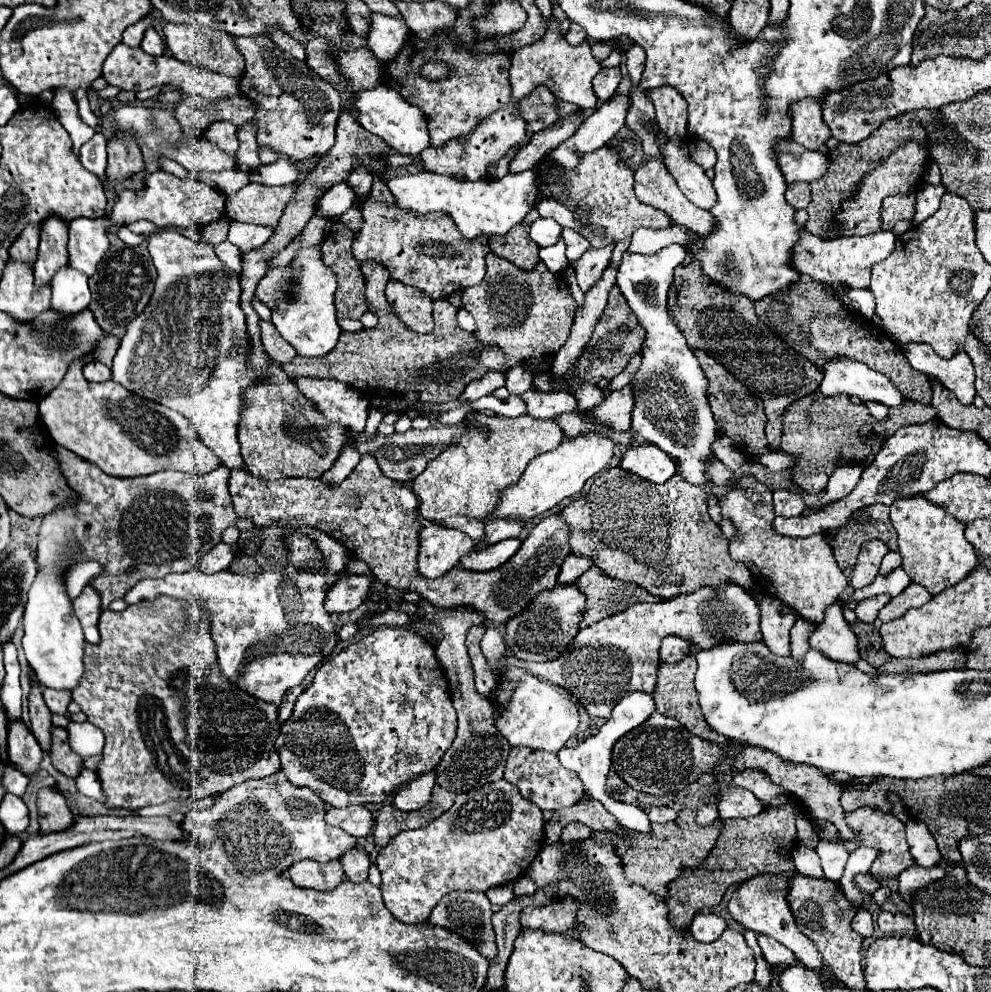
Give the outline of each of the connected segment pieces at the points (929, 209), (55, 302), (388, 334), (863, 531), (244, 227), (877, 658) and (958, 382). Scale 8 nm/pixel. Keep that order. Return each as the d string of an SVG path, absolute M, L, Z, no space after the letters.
M923 185L917 193L917 205L915 205L915 215L913 215L913 227L929 219L937 209L939 209L939 199L945 193L941 185Z
M65 267L51 281L51 309L65 317L73 317L89 307L91 293L87 287L87 277L71 267Z
M377 261L361 263L361 271L367 281L367 305L379 317L375 329L363 329L359 333L341 333L339 343L323 357L307 359L295 357L291 363L283 365L283 371L291 377L323 377L335 379L363 391L367 397L377 395L379 387L387 389L387 395L401 395L403 391L415 389L421 401L447 403L457 399L465 387L481 379L489 371L507 373L505 355L497 345L483 345L471 331L463 331L457 325L457 309L447 299L433 301L435 329L427 335L409 331L397 313L391 309L385 297L385 285L389 281L387 267Z
M871 505L855 511L843 527L835 529L833 535L825 539L831 545L835 561L843 571L855 567L859 549L869 539L887 543L891 551L897 549L897 535L889 521L889 507L883 505Z
M231 221L227 241L237 245L241 249L241 253L247 253L251 249L261 247L271 237L271 233L273 233L271 227L259 227L259 225L251 225L251 223Z
M855 621L853 631L859 639L859 651L861 651L861 659L865 659L867 663L871 663L873 667L881 667L887 663L887 659L891 659L887 655L887 651L883 649L883 639L879 635L879 631L863 621Z
M909 343L905 345L905 355L913 369L927 373L941 381L949 391L957 395L961 403L973 403L975 397L975 369L969 355L961 349L951 359L939 357L931 345Z

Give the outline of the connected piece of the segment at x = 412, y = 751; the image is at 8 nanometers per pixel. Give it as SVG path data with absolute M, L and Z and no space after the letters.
M377 627L371 633L363 635L363 639L351 643L347 649L343 649L341 653L333 655L331 659L327 659L315 673L313 683L297 697L295 707L293 707L293 715L287 719L287 723L281 727L281 733L275 741L275 749L279 753L281 759L281 771L287 775L287 779L297 785L297 787L309 787L313 793L317 793L327 805L331 807L349 807L349 805L377 805L377 803L385 803L389 799L389 795L393 791L397 791L399 787L403 787L407 781L427 773L427 769L435 769L437 763L441 761L443 753L451 747L453 739L455 739L455 729L457 729L457 719L455 719L455 709L451 703L451 691L449 691L449 681L443 673L443 667L439 665L437 657L435 657L435 649L433 645L419 633L409 631L405 627Z

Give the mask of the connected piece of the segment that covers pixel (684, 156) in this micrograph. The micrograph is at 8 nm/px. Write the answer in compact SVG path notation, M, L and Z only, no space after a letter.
M667 141L663 145L665 165L675 177L683 195L697 207L711 211L717 205L717 193L705 171L691 161L687 145L683 141Z

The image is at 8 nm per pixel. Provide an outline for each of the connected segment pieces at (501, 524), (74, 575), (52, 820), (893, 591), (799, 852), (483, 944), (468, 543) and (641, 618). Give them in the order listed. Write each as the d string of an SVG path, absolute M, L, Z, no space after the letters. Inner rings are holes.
M489 519L489 523L485 525L487 543L495 545L503 539L515 539L525 529L525 525L525 521L517 523L517 519Z
M85 561L85 563L73 565L73 569L69 569L69 575L67 575L67 589L71 591L71 597L75 599L85 589L85 585L89 585L101 573L103 573L103 565L97 561Z
M55 787L39 789L37 807L39 807L39 825L43 833L61 831L69 827L69 823L73 821L73 813L67 805L67 799Z
M897 567L897 569L893 569L891 573L887 573L885 576L878 574L875 580L870 585L867 585L867 587L855 589L853 599L855 599L855 601L863 601L863 599L879 594L895 597L895 595L899 595L909 583L911 583L911 579L909 579L909 575L903 571L903 567Z
M797 843L791 851L793 855L793 863L797 867L797 871L801 875L807 875L807 877L821 877L821 863L819 863L819 857L813 849Z
M457 891L457 893L445 895L435 905L435 909L431 911L431 915L429 915L427 921L433 923L433 925L439 925L439 927L445 927L445 929L451 929L451 931L459 933L467 941L475 943L475 947L479 947L479 953L483 957L487 957L489 961L493 961L497 957L497 945L495 945L491 915L493 915L491 903L485 897L485 893L463 893L463 891Z
M419 515L421 523L421 533L419 533L419 573L423 577L439 577L455 563L459 561L461 555L469 553L475 543L473 539L459 531L459 529L449 529L439 523L427 521L425 517Z
M725 583L723 587L711 589L701 587L699 591L677 595L669 601L659 603L635 603L623 613L611 615L587 629L579 629L571 649L563 651L559 659L547 663L527 663L509 655L507 663L521 667L543 681L559 685L587 709L591 717L609 719L613 707L631 691L653 693L655 669L659 667L659 645L667 635L681 635L693 639L695 649L707 649L721 641L761 641L759 629L759 605L743 587ZM599 649L601 653L587 653Z

